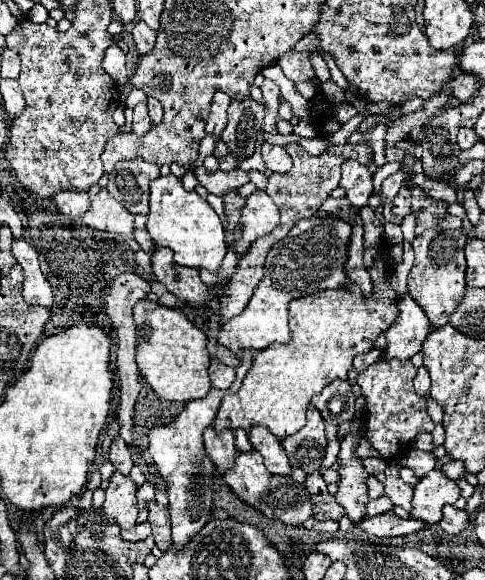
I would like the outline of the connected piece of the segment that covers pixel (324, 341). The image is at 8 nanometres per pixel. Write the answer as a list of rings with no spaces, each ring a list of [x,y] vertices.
[[[364,206],[360,208],[360,218],[364,226],[364,256],[372,256],[372,294],[370,298],[360,294],[360,286],[352,284],[346,288],[338,290],[320,290],[320,296],[304,296],[296,298],[288,306],[288,322],[292,330],[292,342],[288,346],[268,346],[266,350],[260,350],[252,362],[250,372],[246,374],[242,388],[236,394],[224,396],[220,410],[214,420],[214,430],[224,430],[224,428],[244,428],[246,432],[252,426],[266,426],[270,432],[274,432],[278,438],[296,434],[304,424],[306,424],[306,408],[310,404],[310,398],[314,394],[320,394],[324,386],[328,386],[332,380],[348,380],[348,372],[352,368],[352,360],[356,354],[366,354],[368,350],[374,348],[374,340],[384,334],[396,320],[398,320],[398,294],[390,286],[390,274],[392,274],[392,264],[386,262],[378,252],[384,248],[384,224],[378,218],[376,208]]]

